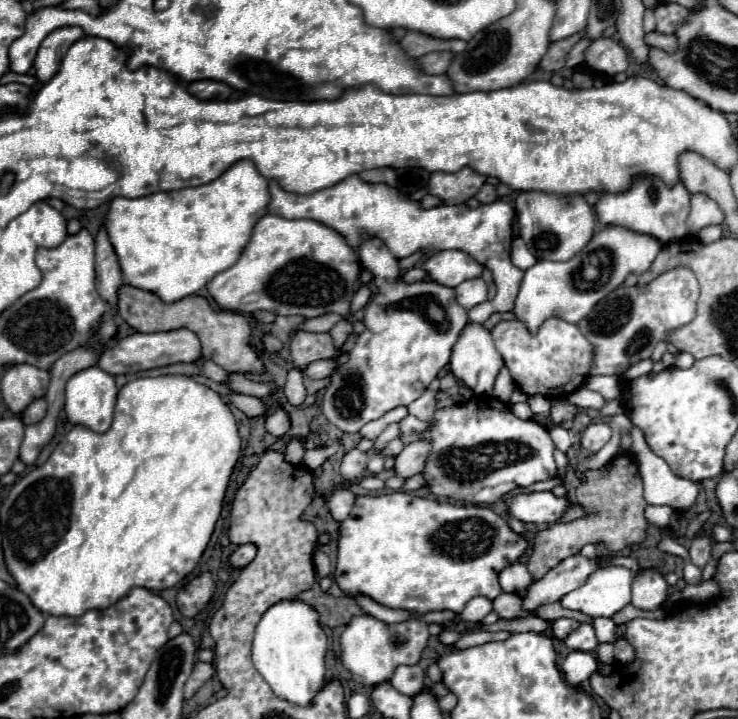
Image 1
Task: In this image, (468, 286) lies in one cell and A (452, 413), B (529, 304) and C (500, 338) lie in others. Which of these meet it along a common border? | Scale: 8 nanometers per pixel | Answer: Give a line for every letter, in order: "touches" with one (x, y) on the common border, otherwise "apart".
A: apart
B: apart
C: apart

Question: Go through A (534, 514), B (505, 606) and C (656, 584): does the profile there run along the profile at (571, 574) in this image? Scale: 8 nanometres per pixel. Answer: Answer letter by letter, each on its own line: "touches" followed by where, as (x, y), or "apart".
A: apart
B: touches (523, 607)
C: apart

